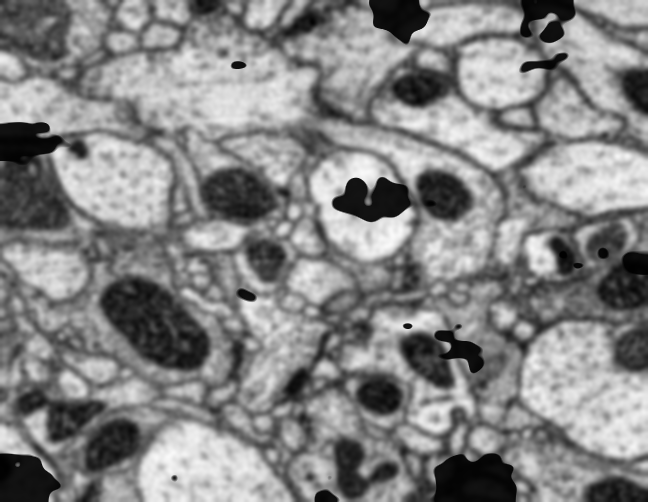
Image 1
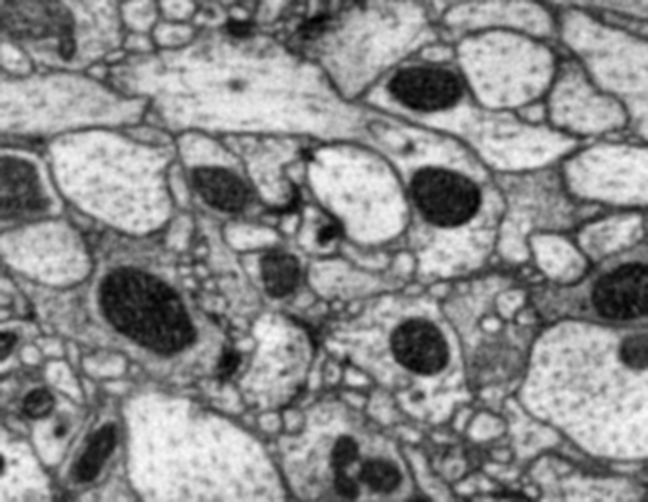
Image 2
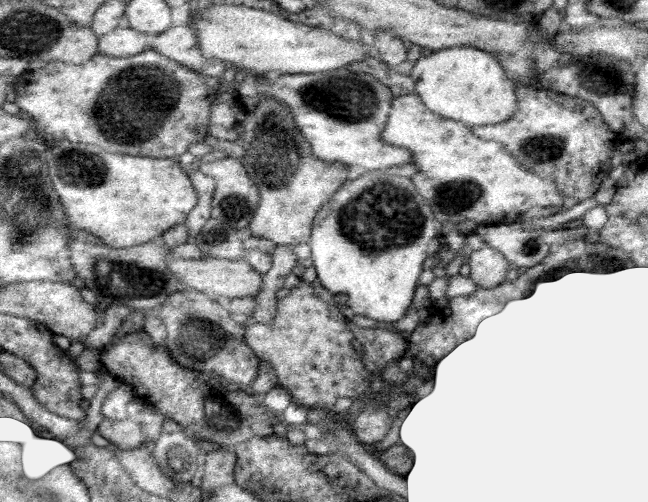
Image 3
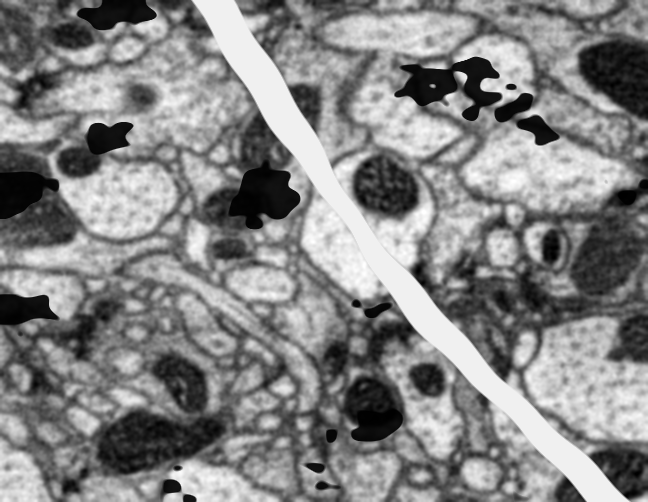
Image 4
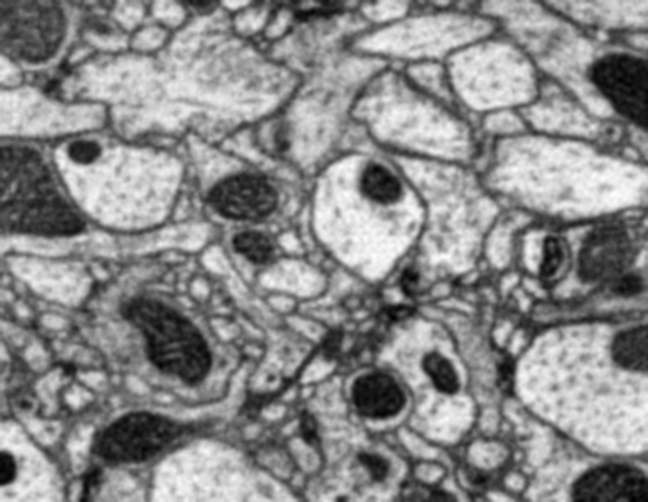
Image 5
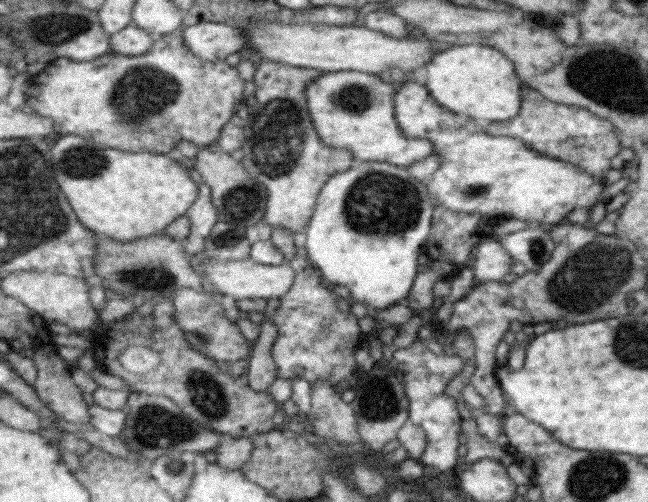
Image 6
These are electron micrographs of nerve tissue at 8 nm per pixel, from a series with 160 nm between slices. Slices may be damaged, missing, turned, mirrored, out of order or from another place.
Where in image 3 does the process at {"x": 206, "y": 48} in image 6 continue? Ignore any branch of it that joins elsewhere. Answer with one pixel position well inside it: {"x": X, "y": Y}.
{"x": 182, "y": 44}

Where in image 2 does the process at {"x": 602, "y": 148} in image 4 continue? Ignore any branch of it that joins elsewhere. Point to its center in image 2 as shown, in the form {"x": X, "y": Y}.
{"x": 575, "y": 106}

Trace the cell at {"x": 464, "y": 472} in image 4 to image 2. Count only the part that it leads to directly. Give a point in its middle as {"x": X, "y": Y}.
{"x": 485, "y": 427}

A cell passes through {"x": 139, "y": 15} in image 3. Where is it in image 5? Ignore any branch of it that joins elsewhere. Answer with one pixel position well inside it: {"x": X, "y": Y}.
{"x": 168, "y": 9}

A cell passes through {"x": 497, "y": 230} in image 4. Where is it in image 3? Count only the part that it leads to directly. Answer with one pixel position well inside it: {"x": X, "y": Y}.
{"x": 489, "y": 268}

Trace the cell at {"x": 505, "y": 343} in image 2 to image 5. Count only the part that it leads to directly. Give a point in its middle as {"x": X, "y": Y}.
{"x": 491, "y": 370}

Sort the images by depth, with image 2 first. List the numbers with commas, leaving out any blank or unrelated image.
2, 1, 5, 4, 6, 3

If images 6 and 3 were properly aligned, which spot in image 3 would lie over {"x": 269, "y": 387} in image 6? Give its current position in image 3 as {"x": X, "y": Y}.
{"x": 269, "y": 387}

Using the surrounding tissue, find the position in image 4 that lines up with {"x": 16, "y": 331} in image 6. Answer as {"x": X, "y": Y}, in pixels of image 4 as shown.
{"x": 7, "y": 338}

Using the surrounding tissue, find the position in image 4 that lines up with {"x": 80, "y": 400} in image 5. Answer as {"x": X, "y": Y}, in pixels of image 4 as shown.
{"x": 67, "y": 410}

